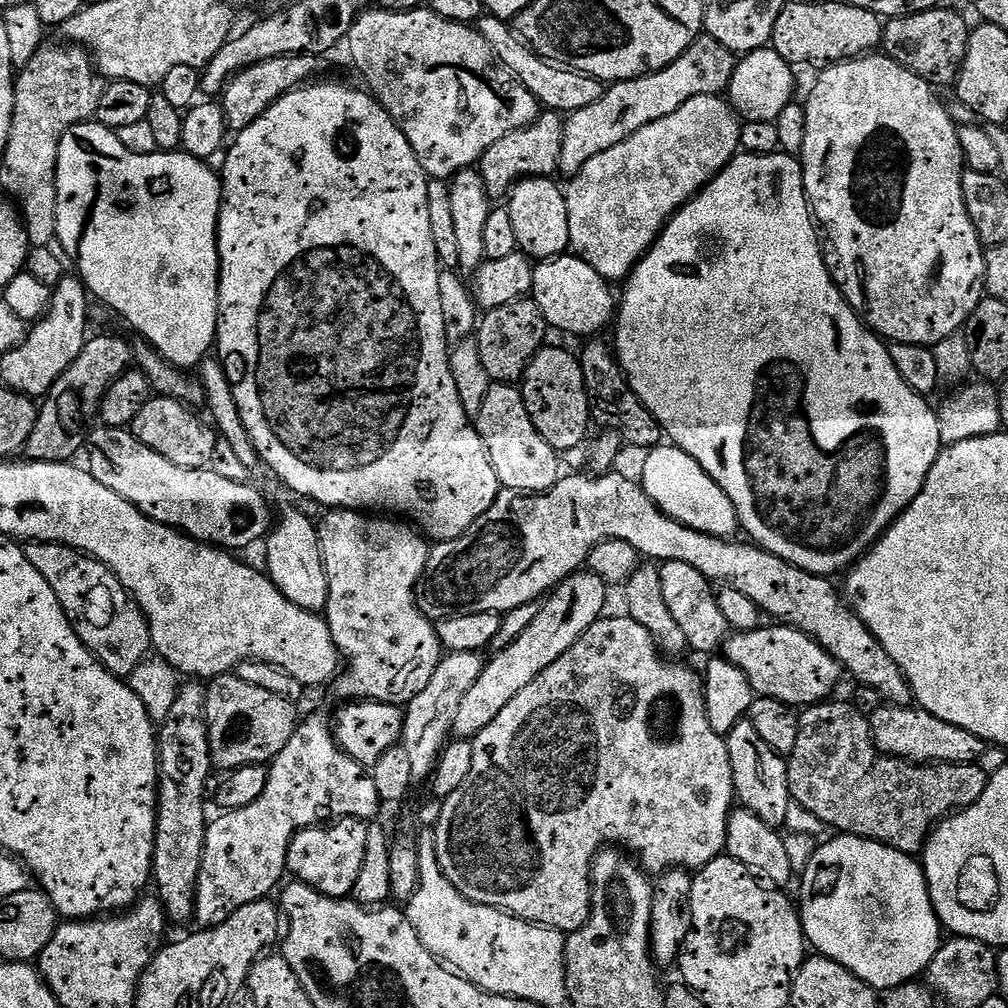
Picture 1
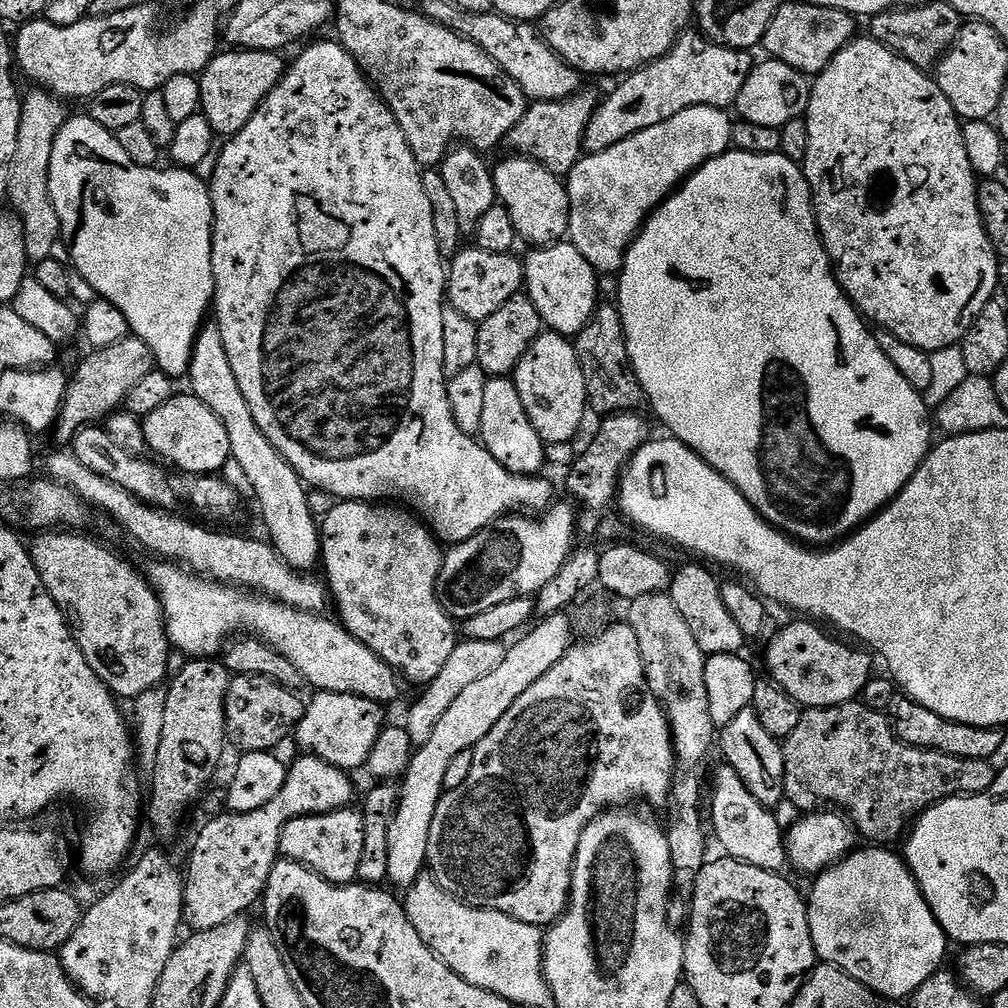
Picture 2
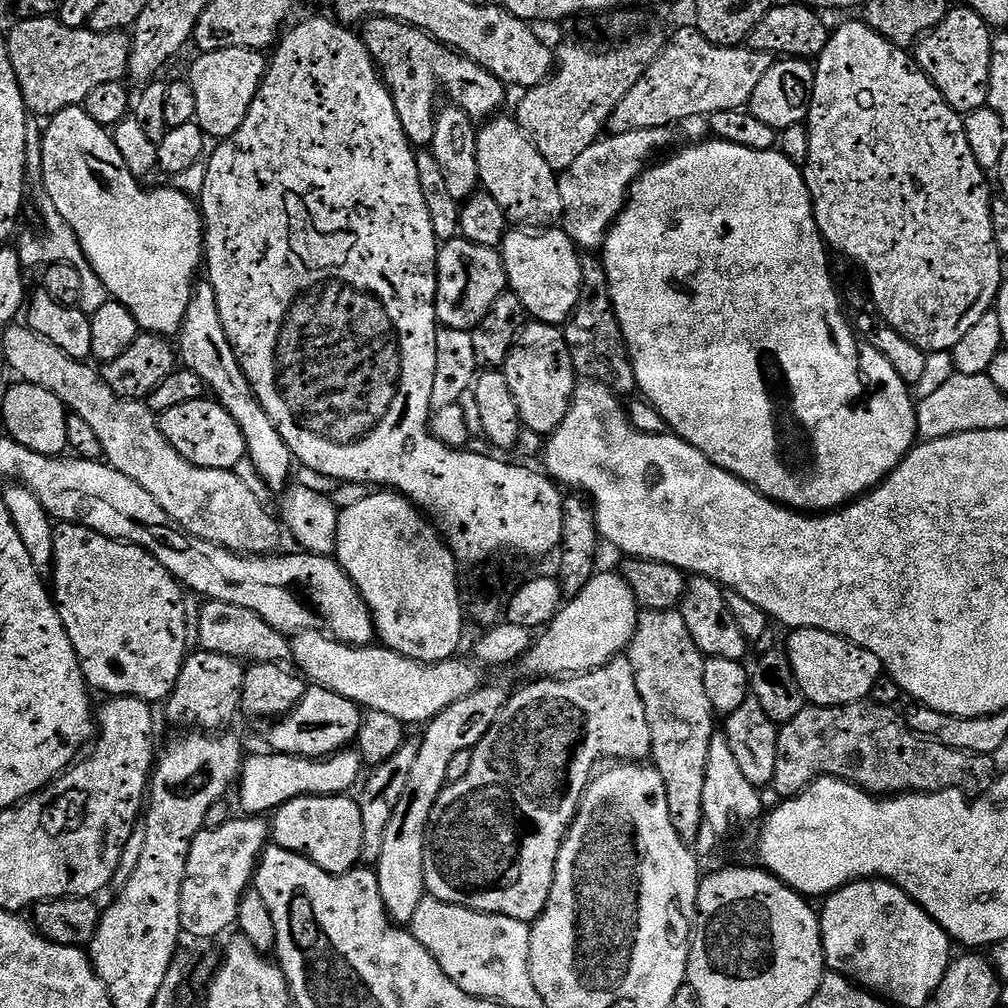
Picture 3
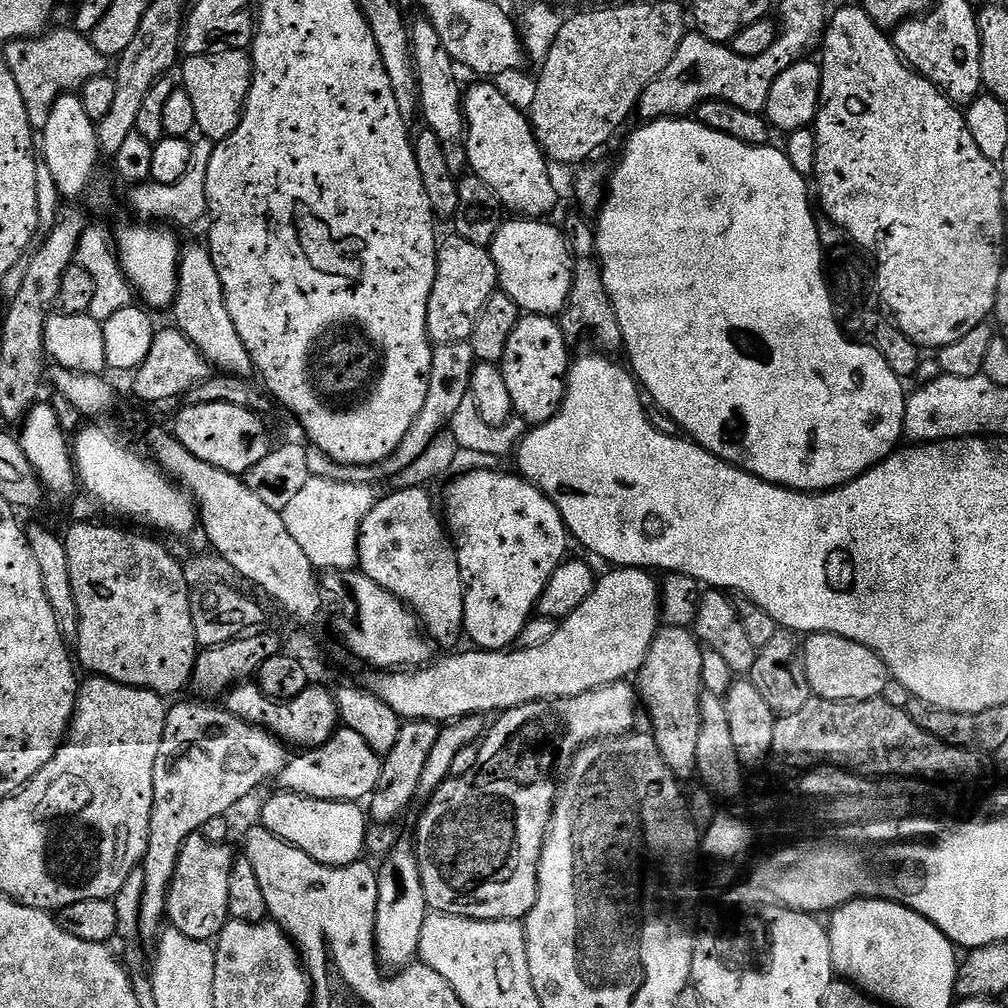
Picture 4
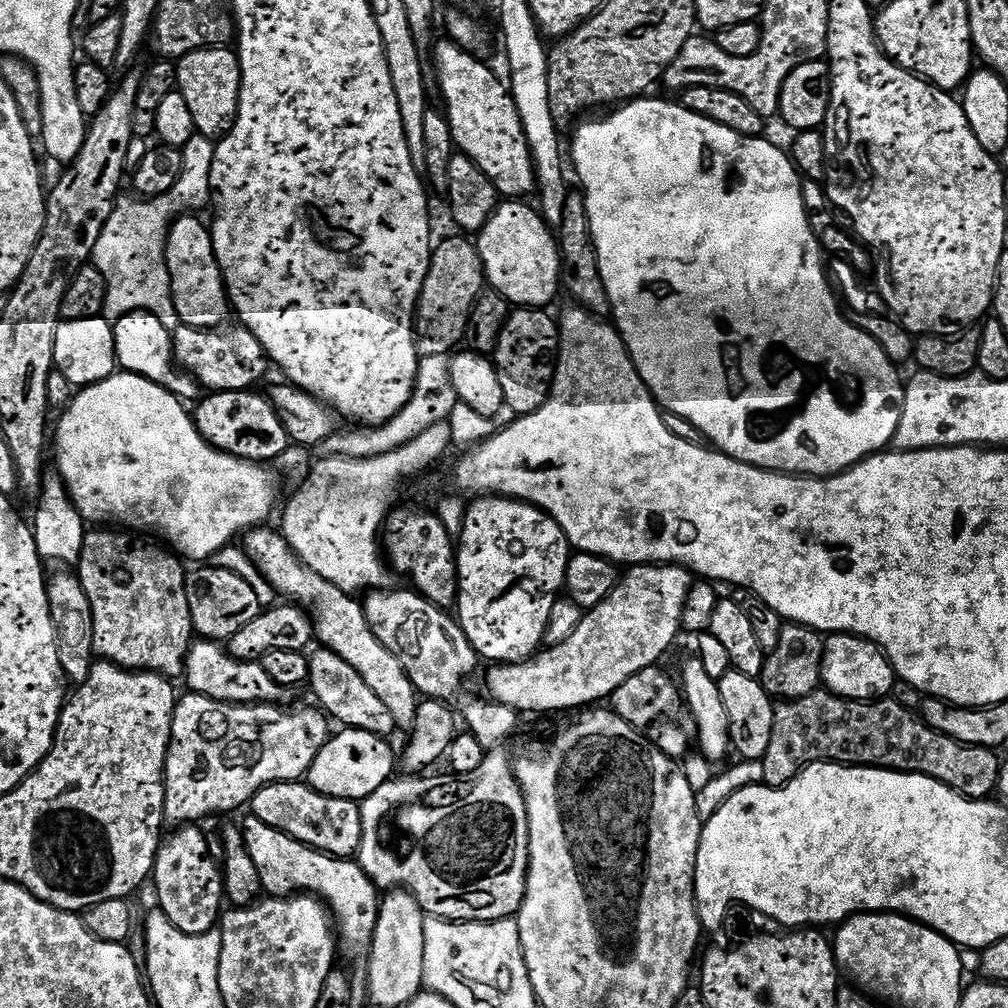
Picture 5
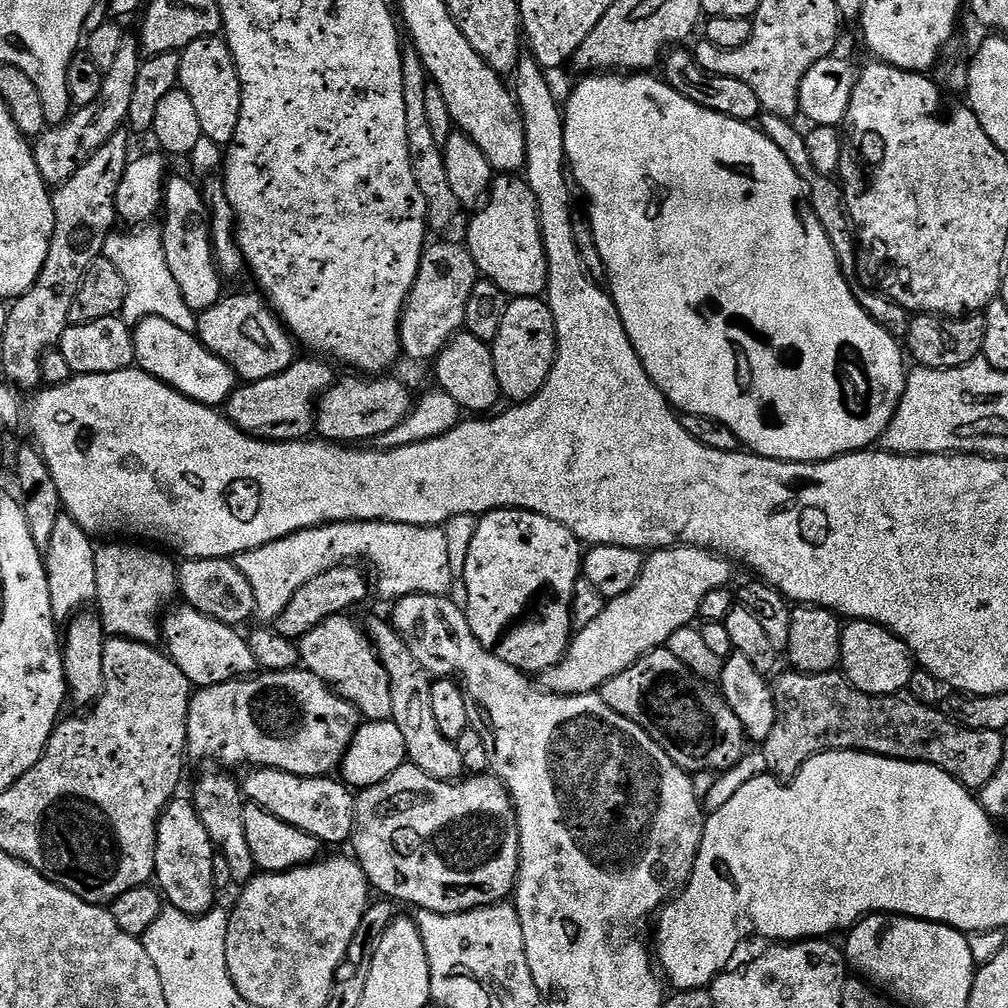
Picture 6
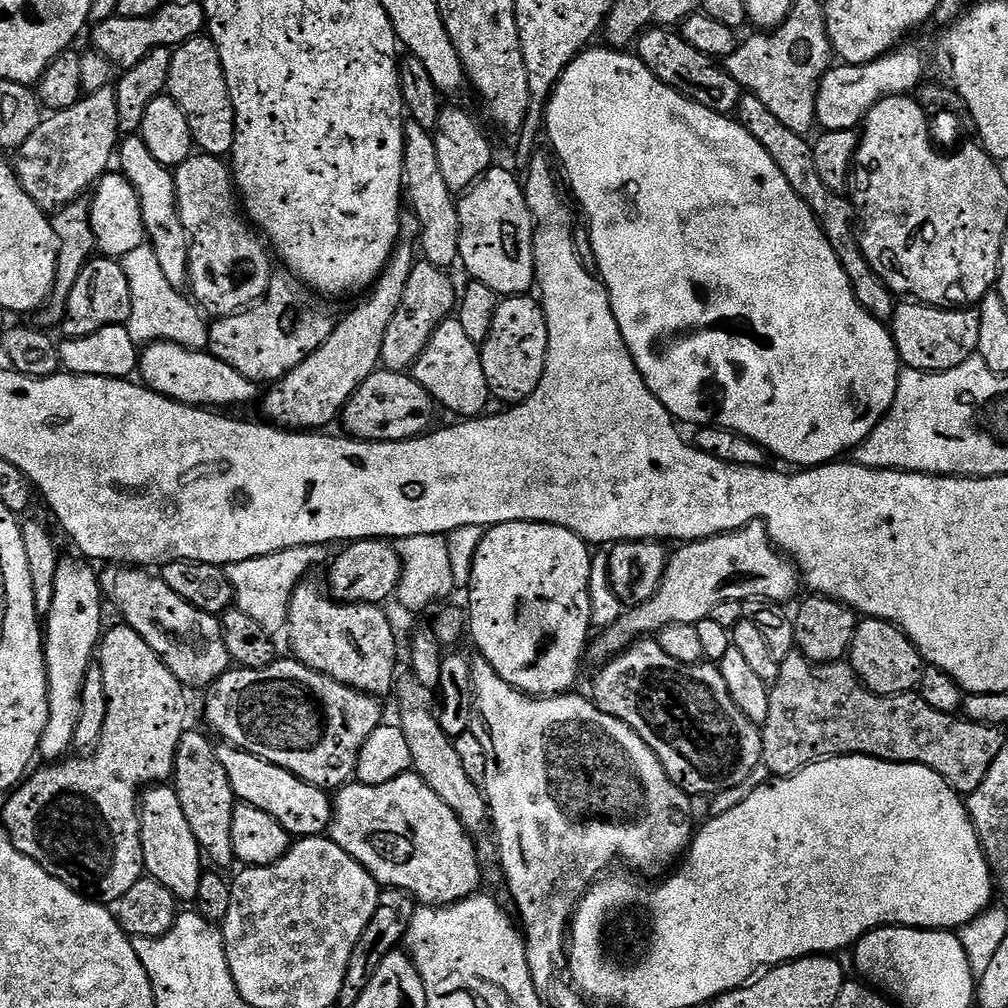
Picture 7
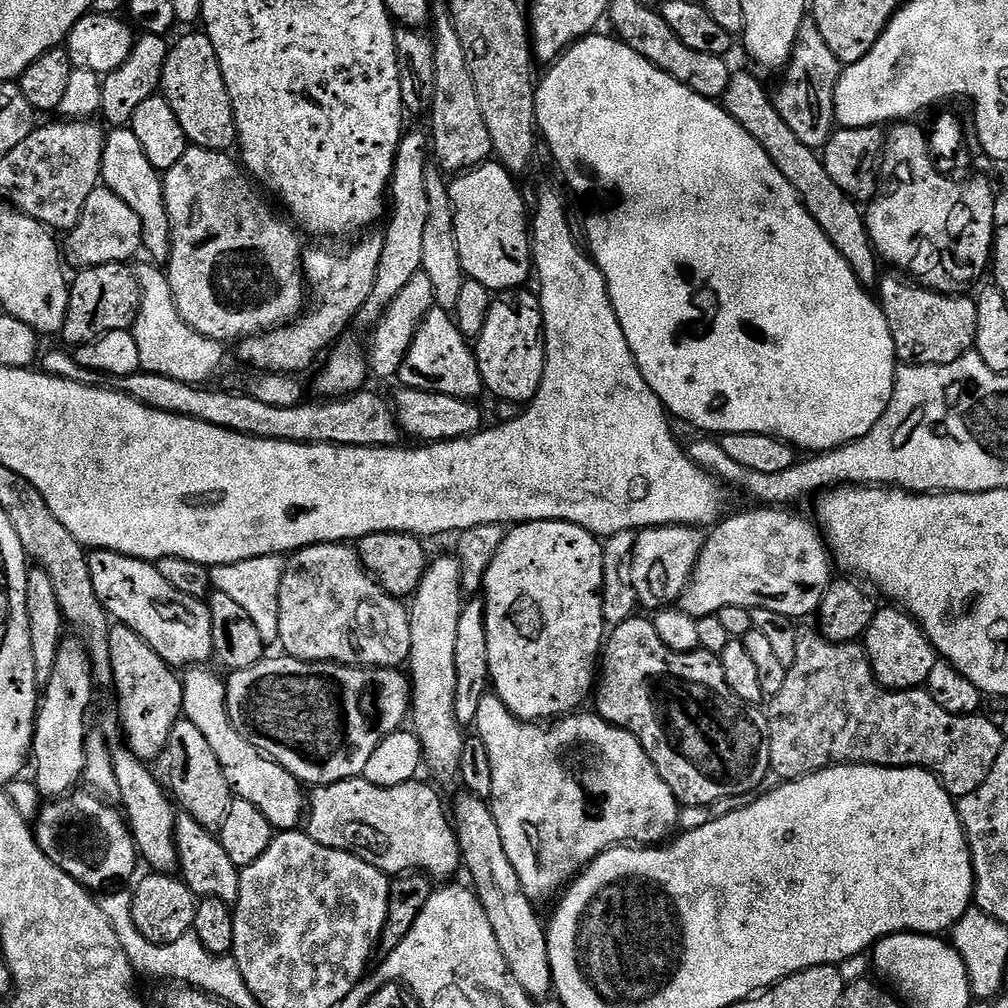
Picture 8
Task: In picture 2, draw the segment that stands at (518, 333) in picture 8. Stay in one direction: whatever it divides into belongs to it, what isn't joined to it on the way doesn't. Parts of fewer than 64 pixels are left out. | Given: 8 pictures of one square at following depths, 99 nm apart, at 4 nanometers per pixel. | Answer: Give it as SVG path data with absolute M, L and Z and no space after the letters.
M545 330L540 337L522 354L522 362L518 362L514 373L514 379L518 386L518 394L522 398L522 407L526 410L526 418L538 430L538 434L544 439L545 445L568 444L580 432L584 424L584 415L589 415L586 381L583 378L582 367L578 362L578 354L575 352L575 343L567 336L560 336L557 332Z

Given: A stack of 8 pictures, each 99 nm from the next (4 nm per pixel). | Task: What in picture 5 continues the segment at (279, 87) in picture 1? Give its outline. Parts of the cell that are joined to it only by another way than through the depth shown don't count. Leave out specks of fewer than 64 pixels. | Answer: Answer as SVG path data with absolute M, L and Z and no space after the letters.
M231 47L199 48L182 59L175 61L176 86L186 98L186 106L190 106L190 114L194 118L197 133L209 138L223 138L236 124L236 111L240 105L240 58Z

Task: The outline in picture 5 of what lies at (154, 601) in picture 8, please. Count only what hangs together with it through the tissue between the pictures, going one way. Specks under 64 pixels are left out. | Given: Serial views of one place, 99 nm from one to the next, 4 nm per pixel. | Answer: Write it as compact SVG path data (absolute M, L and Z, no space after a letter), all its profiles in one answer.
M201 639L188 650L188 660L184 663L184 676L193 693L217 700L223 704L278 704L288 706L293 703L292 688L275 684L266 674L263 663L251 660L235 660L227 647L211 640Z

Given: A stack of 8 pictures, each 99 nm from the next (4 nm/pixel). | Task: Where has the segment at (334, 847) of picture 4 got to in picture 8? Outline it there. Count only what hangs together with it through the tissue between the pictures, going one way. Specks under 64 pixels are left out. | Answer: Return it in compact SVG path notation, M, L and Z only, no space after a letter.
M201 666L189 668L183 673L184 710L183 719L194 722L206 742L214 749L214 758L218 758L218 766L222 766L222 774L226 774L226 782L230 782L233 793L239 799L250 802L272 823L273 829L292 830L301 823L306 812L306 792L298 778L290 774L280 764L276 764L269 756L264 756L257 748L250 746L238 730L230 722L228 713L228 685L219 671L211 672L211 667Z

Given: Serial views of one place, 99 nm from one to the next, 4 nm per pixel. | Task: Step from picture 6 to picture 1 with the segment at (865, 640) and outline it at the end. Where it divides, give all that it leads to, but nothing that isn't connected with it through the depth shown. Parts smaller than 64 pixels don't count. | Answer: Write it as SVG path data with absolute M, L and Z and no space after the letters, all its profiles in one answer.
M761 626L753 632L732 632L724 641L723 659L738 666L738 670L746 674L756 696L774 698L797 710L825 703L840 684L840 663L805 632L787 626L772 627L776 628Z

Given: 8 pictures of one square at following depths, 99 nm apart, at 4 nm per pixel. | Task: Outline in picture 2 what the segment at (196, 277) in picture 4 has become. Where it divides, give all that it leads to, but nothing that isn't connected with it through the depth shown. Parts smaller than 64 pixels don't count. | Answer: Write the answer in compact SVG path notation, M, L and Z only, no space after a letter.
M215 322L205 323L196 336L186 380L187 383L192 383L191 395L206 402L206 406L210 406L210 410L214 410L214 414L218 414L218 418L222 418L222 426L226 426L226 434L230 437L232 458L237 459L239 465L242 466L251 488L251 495L256 496L260 516L264 519L264 528L268 531L266 536L272 547L294 571L301 574L311 573L312 567L315 564L317 567L321 563L322 557L320 554L320 525L317 517L312 517L314 504L309 499L309 489L294 470L294 466L290 466L290 462L286 462L286 458L282 458L282 454L278 454L278 450L274 450L274 446L270 446L270 438L266 438L266 434L262 434L262 430L258 430L258 422L254 422L254 414L250 414L250 402L246 402L246 397L238 386L238 378L234 378L234 370L230 370L230 358L226 358L226 342L222 342L220 328Z

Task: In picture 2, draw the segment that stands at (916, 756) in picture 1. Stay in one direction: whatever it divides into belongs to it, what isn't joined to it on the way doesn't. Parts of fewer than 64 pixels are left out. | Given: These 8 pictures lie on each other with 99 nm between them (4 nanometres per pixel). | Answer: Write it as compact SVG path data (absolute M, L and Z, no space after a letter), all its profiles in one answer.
M896 694L893 698L890 719L893 728L896 729L897 738L903 744L926 750L938 750L942 754L950 754L958 758L990 760L991 755L997 753L998 746L1002 745L1005 736L1005 733L998 728L979 728L942 718L942 714L934 714L934 710L926 710L926 706L908 699L903 694Z

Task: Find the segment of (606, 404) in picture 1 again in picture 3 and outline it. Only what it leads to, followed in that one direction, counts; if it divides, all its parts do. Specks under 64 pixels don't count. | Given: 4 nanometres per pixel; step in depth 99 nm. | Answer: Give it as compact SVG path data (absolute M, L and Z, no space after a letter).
M586 254L581 257L580 265L583 274L583 290L580 294L579 305L573 312L573 317L565 325L564 333L567 338L567 348L571 352L577 375L591 383L602 383L626 398L637 391L636 375L629 358L628 346L621 332L621 324L617 320L616 311L609 294L609 282L605 268L599 257Z

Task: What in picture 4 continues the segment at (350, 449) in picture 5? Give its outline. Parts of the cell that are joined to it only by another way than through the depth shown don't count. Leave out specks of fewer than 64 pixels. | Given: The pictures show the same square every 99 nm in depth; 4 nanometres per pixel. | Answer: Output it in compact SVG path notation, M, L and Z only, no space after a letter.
M468 344L435 345L432 352L432 366L430 378L427 382L426 399L422 404L417 418L406 432L406 437L399 443L398 450L389 456L382 464L342 464L335 463L328 454L324 454L317 447L309 445L306 457L311 477L326 478L328 481L342 482L343 484L358 484L371 487L385 483L390 476L411 466L423 454L430 442L449 427L449 422L456 413L464 396L471 391L472 374L476 365L473 350Z

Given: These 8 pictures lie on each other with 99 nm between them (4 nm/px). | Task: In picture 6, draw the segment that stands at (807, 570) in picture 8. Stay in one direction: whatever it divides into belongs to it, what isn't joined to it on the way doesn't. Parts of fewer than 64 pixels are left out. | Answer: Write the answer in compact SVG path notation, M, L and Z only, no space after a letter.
M677 546L653 551L644 561L638 582L634 582L626 594L607 601L601 607L598 618L594 618L594 622L571 637L564 657L539 677L539 687L554 696L574 697L595 693L603 684L610 682L610 678L622 674L622 670L650 656L657 648L665 647L675 632L689 627L699 617L702 598L714 590L731 585L731 567L733 565L727 559L717 558L713 553L699 548Z

